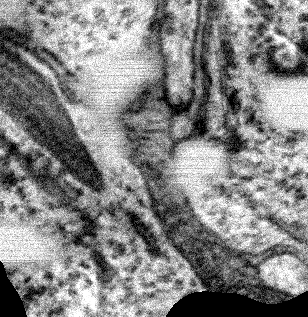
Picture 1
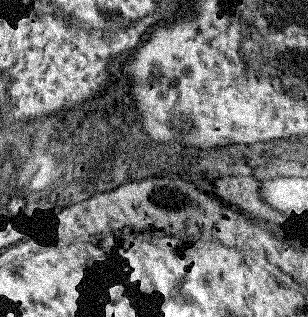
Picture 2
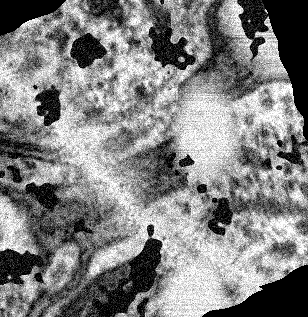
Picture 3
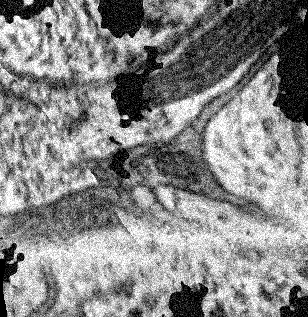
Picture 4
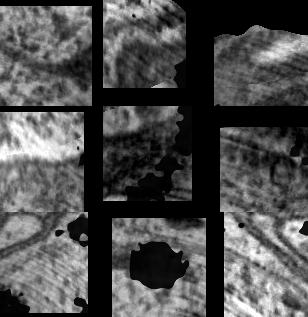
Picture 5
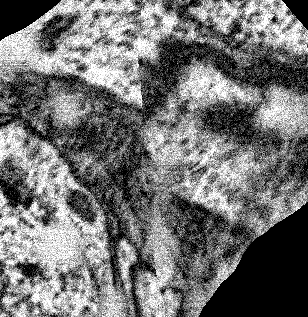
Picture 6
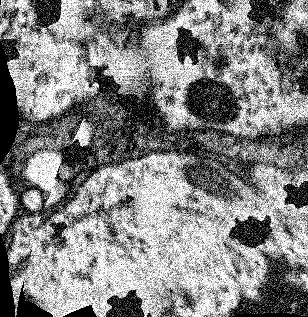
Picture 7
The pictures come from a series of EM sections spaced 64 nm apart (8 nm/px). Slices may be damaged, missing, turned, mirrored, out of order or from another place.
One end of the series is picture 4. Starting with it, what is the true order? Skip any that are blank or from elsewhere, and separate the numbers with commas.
4, 1, 3, 5, 6, 2, 7

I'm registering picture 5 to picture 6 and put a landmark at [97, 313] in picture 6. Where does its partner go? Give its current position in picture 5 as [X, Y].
[282, 292]

